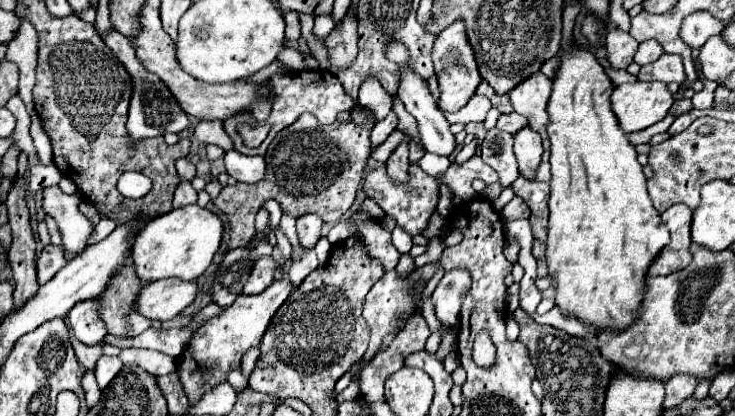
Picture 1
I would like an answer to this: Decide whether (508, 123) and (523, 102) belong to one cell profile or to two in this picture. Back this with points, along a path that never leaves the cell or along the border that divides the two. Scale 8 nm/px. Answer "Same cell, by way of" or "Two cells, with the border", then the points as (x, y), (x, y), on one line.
Two cells, with the border (513, 112), (516, 112), (518, 113), (518, 115), (523, 115), (524, 117), (526, 117), (526, 119), (529, 121), (529, 126)

